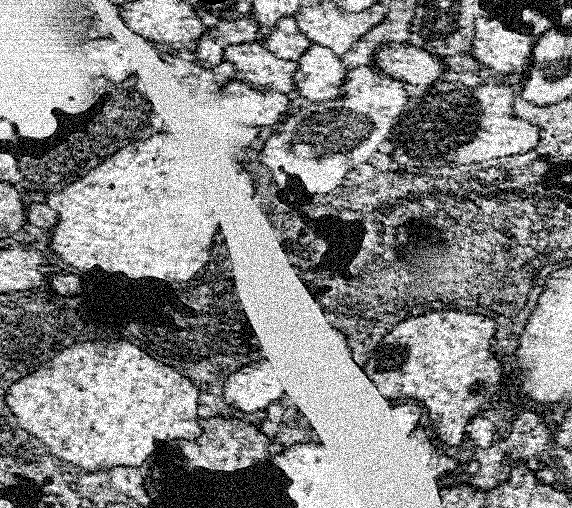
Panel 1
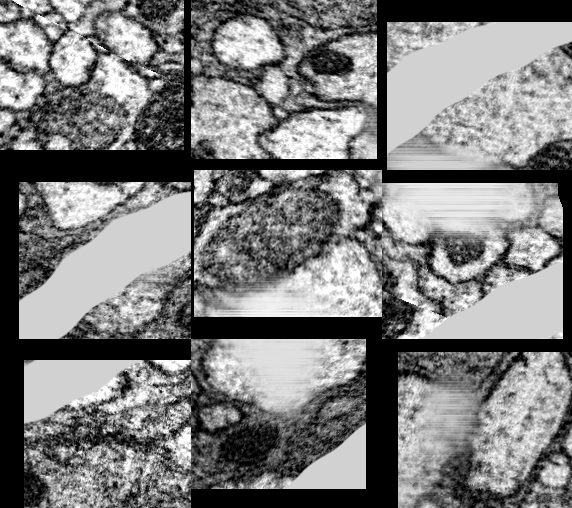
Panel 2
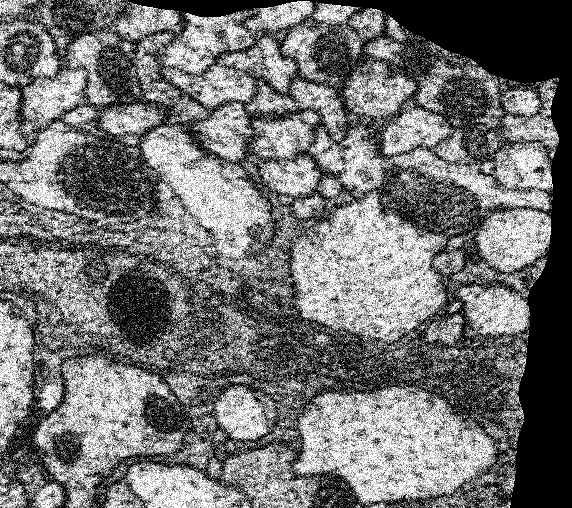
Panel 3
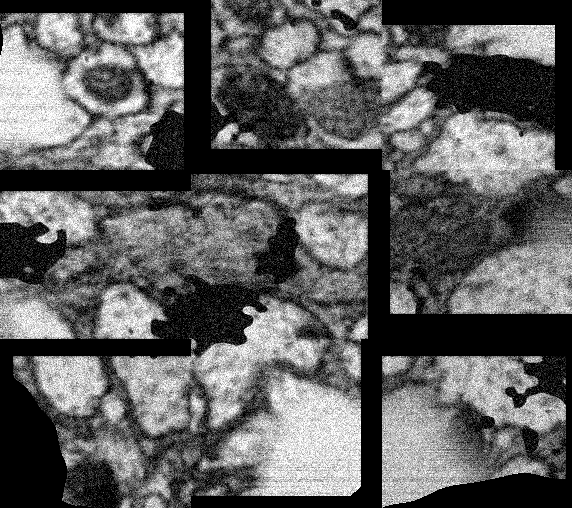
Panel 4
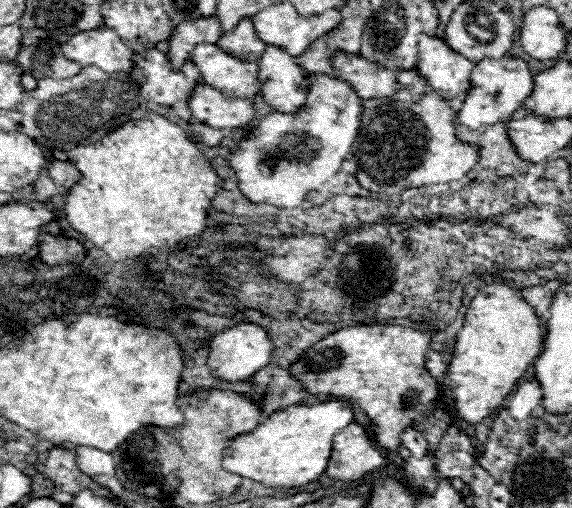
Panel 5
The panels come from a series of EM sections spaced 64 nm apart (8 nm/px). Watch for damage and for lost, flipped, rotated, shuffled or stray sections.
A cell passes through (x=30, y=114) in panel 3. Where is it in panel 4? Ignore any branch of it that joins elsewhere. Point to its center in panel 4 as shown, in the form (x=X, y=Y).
(x=167, y=62)

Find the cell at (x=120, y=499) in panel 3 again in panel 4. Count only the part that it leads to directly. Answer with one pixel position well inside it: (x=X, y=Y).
(x=248, y=446)

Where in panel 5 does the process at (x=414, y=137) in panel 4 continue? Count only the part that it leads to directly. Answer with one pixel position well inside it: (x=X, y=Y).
(x=206, y=135)

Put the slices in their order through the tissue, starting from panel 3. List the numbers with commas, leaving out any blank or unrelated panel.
3, 5, 1, 2, 4

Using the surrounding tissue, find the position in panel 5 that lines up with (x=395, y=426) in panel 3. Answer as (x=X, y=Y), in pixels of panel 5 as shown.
(x=90, y=362)

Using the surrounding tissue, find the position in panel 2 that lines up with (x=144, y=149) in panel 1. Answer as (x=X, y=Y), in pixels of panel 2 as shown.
(x=340, y=256)

